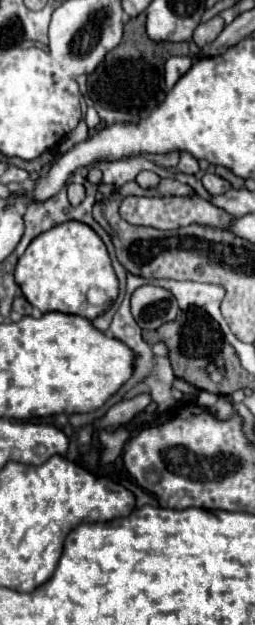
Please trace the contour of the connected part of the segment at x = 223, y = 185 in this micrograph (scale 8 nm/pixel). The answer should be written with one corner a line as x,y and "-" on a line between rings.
205,173
201,181
203,181
203,187
205,187
211,195
221,195
221,193
225,193
225,191
231,189
231,185
229,185
225,179
221,179
221,177
217,177
217,175
211,175
211,173

